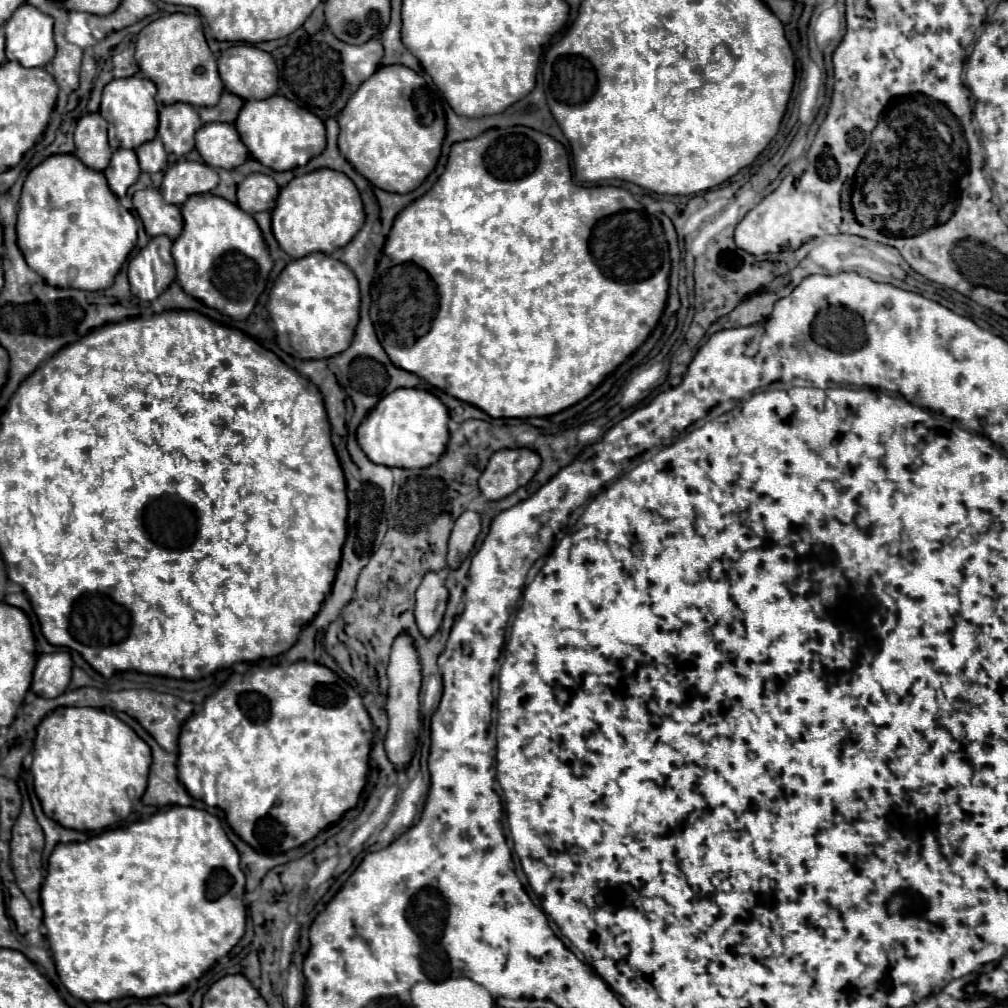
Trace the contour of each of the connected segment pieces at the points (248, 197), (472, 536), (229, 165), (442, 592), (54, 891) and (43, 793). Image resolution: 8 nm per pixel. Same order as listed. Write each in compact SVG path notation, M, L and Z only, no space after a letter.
M249 174L237 188L237 204L241 210L255 214L263 210L273 210L279 194L279 186L267 174Z
M465 510L457 518L453 532L451 532L451 538L449 538L449 554L447 554L449 568L457 568L469 556L479 532L481 532L479 514L473 510Z
M205 124L197 130L195 142L205 164L213 168L233 170L249 158L233 124Z
M427 572L423 576L421 586L417 588L417 604L415 604L415 620L423 636L431 636L441 626L445 606L449 600L449 590L443 584L439 572Z
M171 806L169 810L155 812L143 822L129 824L125 828L105 830L97 836L91 836L87 842L73 842L73 844L59 844L47 866L47 878L41 888L41 906L43 906L43 924L47 928L49 948L57 966L57 974L63 986L79 1000L85 1002L109 1002L115 998L153 998L159 994L173 994L179 992L191 980L197 980L207 972L219 958L223 958L245 934L245 874L239 870L239 852L225 836L221 822L217 816L197 810L193 806Z
M57 708L37 726L31 764L35 794L41 800L43 812L63 828L89 832L111 828L119 820L127 818L131 814L131 806L143 796L147 788L149 764L149 746L125 722L99 708Z

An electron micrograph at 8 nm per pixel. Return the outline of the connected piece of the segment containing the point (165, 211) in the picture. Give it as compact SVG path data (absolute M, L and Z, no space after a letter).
M139 190L133 194L133 206L149 236L169 236L175 240L183 230L181 208L167 204L159 190Z

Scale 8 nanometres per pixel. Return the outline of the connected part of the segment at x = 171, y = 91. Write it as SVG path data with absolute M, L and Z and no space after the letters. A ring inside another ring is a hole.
M171 14L145 26L137 36L135 61L139 62L145 78L157 84L155 99L159 104L187 102L191 106L213 106L223 92L217 62L205 42L199 16Z

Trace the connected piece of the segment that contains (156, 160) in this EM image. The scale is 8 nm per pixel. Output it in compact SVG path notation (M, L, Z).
M159 138L145 142L135 152L137 152L139 166L143 172L159 172L159 170L167 168L167 152L165 152Z

